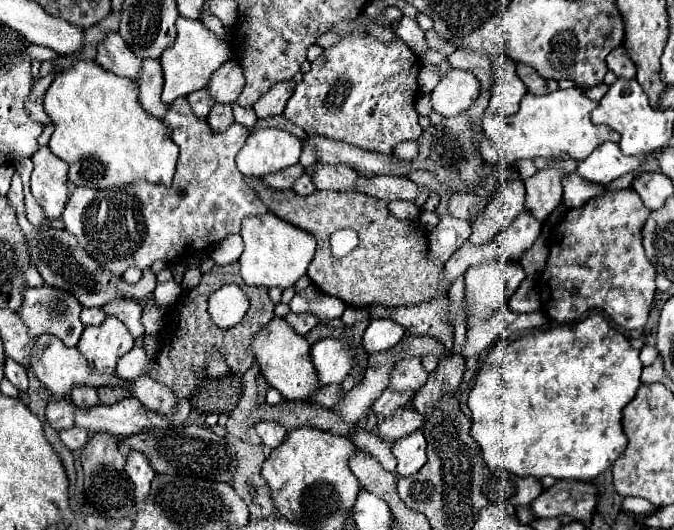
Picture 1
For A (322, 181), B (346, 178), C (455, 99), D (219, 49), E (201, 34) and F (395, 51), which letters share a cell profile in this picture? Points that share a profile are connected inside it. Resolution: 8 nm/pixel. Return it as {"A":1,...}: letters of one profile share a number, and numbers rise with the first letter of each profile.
{"A":1,"B":1,"C":2,"D":3,"E":3,"F":4}

